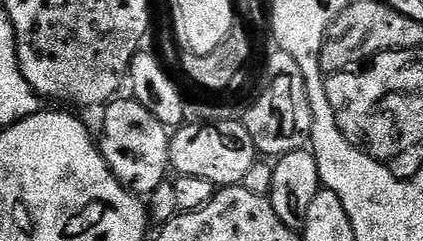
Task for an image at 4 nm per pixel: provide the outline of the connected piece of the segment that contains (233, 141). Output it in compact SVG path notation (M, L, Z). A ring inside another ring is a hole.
M239 119L187 123L171 133L170 168L180 177L197 175L197 179L209 179L209 183L216 187L238 185L245 179L255 160L255 140Z

